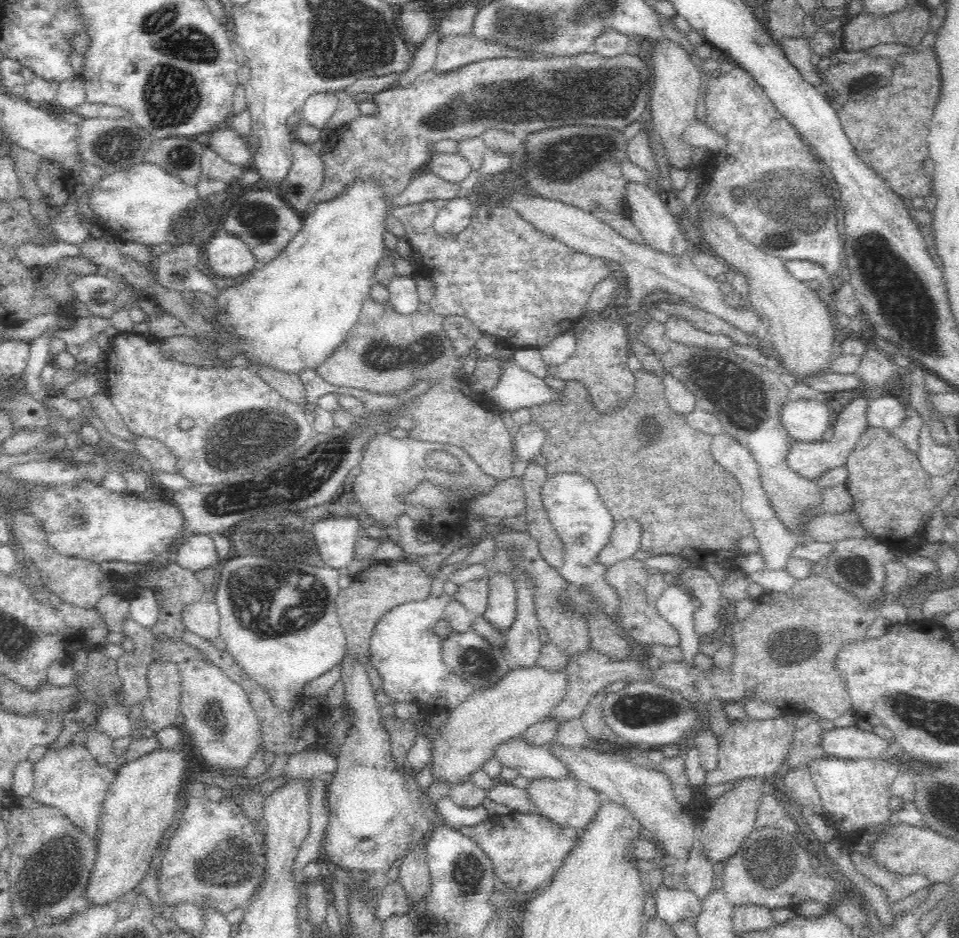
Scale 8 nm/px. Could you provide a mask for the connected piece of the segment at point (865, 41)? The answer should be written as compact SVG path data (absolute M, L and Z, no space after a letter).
M922 4L906 6L904 10L890 14L886 18L872 18L868 14L858 14L842 26L842 30L844 30L844 38L842 38L844 50L846 52L860 52L860 50L868 50L868 48L878 46L878 44L916 46L916 44L920 44L920 40L930 30L930 20L932 20L932 12L928 8L924 8Z

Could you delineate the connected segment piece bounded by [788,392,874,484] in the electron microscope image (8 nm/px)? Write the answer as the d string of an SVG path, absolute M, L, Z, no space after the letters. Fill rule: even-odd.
M864 392L860 398L852 400L838 416L838 422L836 422L836 432L834 432L834 440L830 442L820 442L820 444L800 444L796 442L792 446L792 452L788 454L788 464L792 470L796 470L804 480L816 484L816 480L820 476L824 476L830 468L840 468L840 466L846 466L848 464L848 456L856 450L856 444L860 440L860 436L870 428L868 422L866 422L866 402L870 398L866 396L874 396L872 392Z

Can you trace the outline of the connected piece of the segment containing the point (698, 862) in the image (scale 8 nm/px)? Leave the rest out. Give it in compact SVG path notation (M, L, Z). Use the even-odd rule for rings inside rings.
M692 850L692 856L686 860L686 868L682 874L682 888L696 896L700 902L712 892L714 888L714 872L712 864L702 856L702 852Z

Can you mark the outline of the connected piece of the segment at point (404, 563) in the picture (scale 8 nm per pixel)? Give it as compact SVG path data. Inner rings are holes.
M380 560L372 564L368 570L356 574L352 584L346 590L338 590L338 618L348 634L348 652L356 654L358 658L366 658L370 654L370 636L376 628L380 616L388 610L408 604L408 602L426 602L432 598L432 580L420 568L418 562L410 560Z

